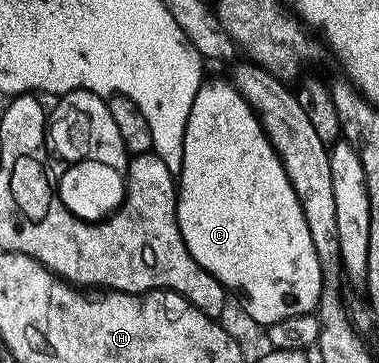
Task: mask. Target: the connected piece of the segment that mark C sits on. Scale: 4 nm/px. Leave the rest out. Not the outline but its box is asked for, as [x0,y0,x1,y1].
[176,80,324,327]

